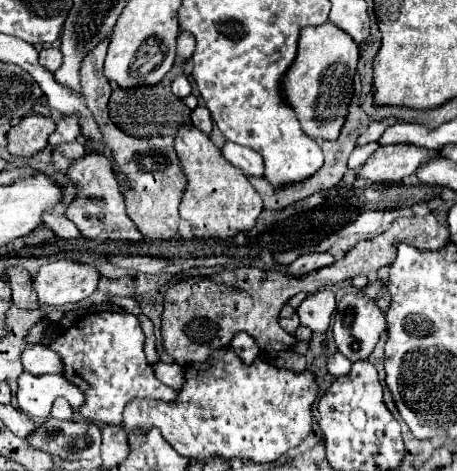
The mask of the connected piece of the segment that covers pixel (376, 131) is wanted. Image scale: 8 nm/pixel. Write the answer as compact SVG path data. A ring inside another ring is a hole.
M382 120L382 122L372 122L360 136L358 136L358 142L356 142L356 146L366 146L366 144L370 144L370 142L376 142L380 136L382 136L382 132L388 128L388 126L392 126L392 124L396 124L398 120Z

